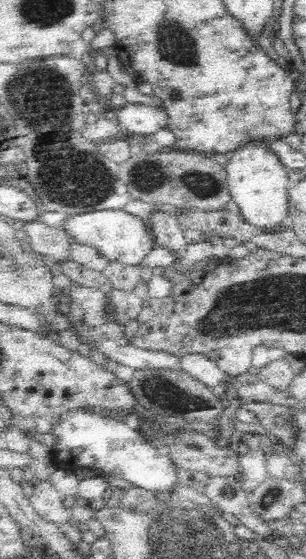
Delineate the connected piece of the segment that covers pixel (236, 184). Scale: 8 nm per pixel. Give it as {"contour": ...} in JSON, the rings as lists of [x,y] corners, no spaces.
{"contour":[[[258,136],[258,138],[250,138],[240,143],[234,150],[228,153],[228,161],[225,162],[227,170],[227,183],[232,199],[238,204],[242,218],[249,224],[254,226],[262,226],[269,230],[280,228],[282,223],[286,223],[288,214],[288,192],[290,186],[286,175],[284,164],[278,158],[276,151],[272,149],[272,139],[268,137]]]}

